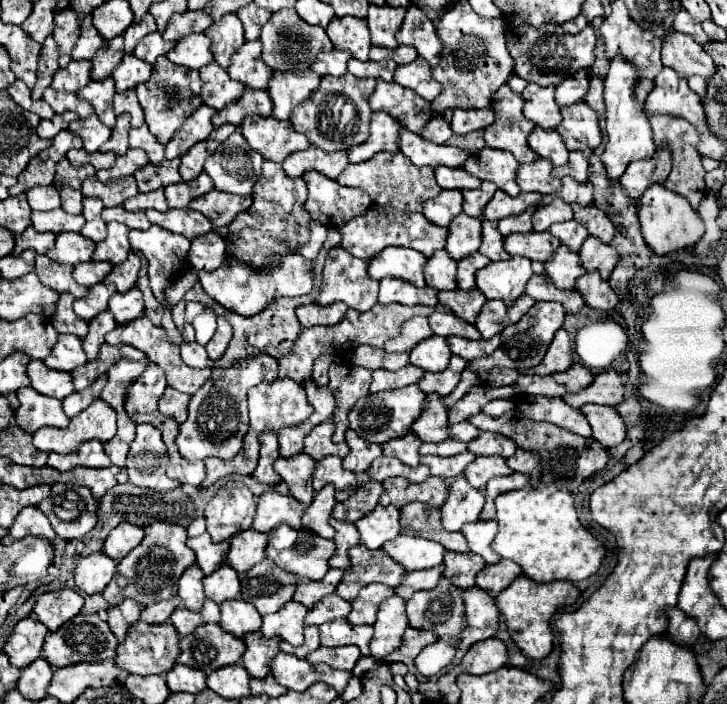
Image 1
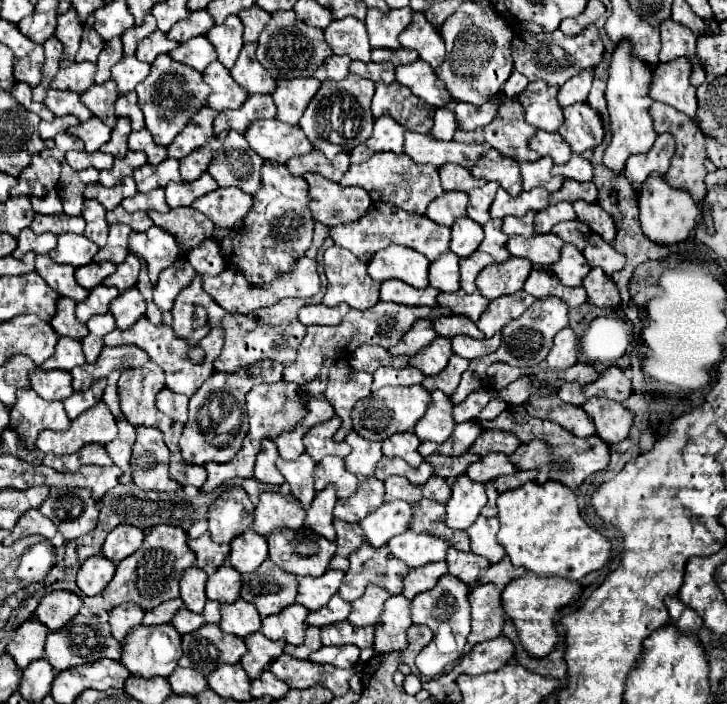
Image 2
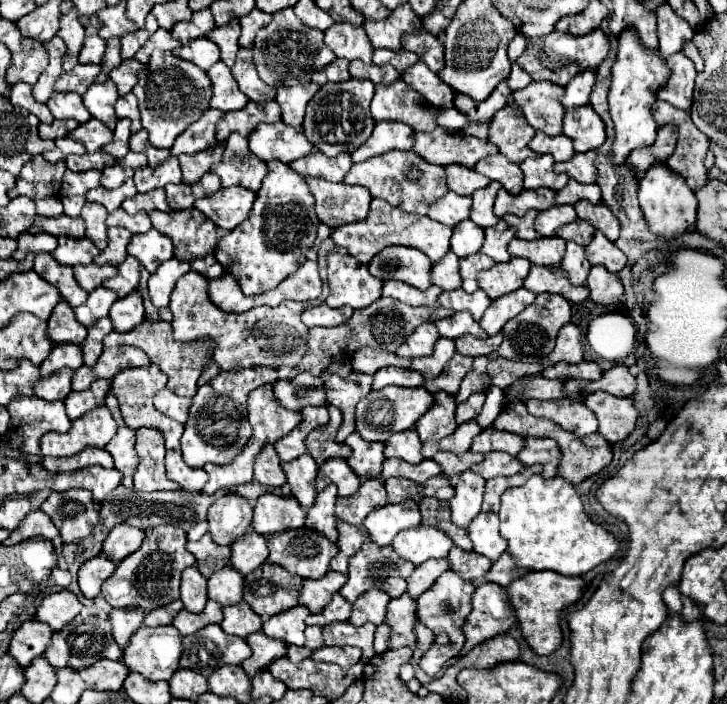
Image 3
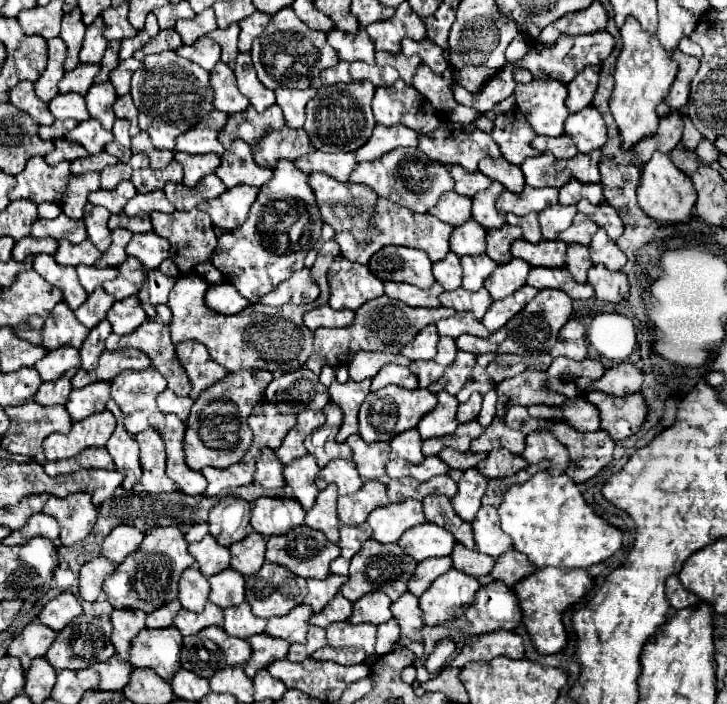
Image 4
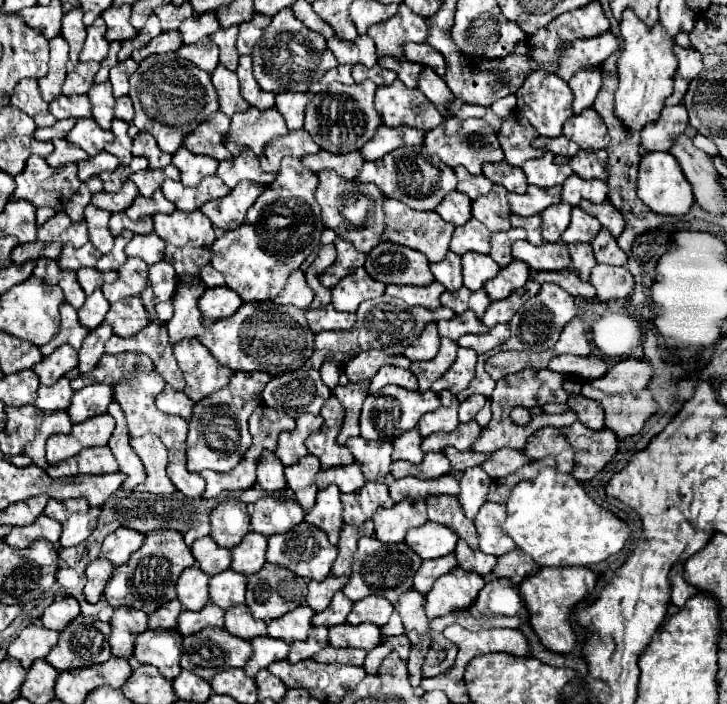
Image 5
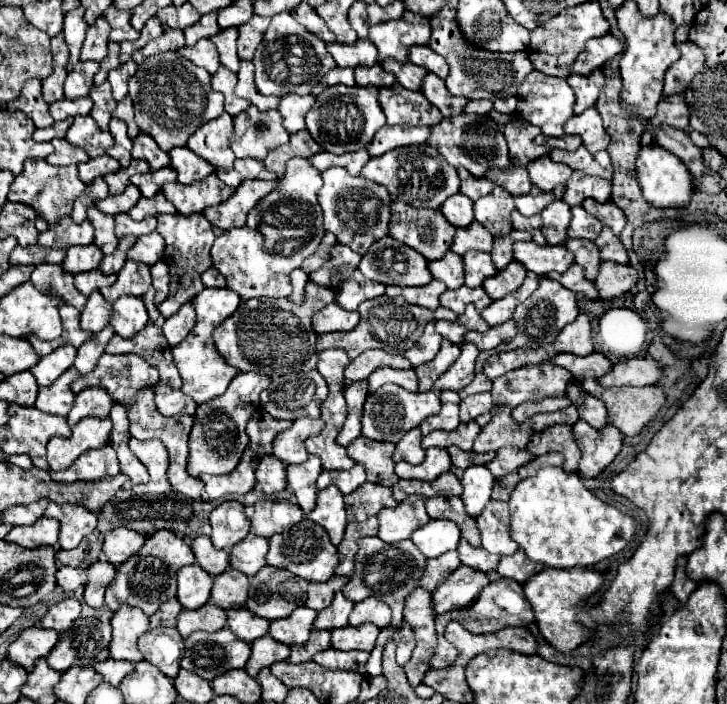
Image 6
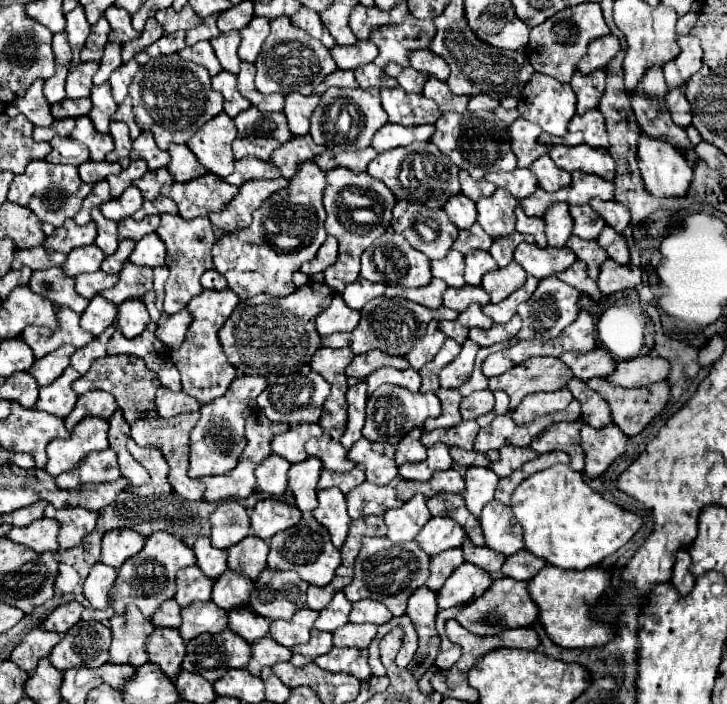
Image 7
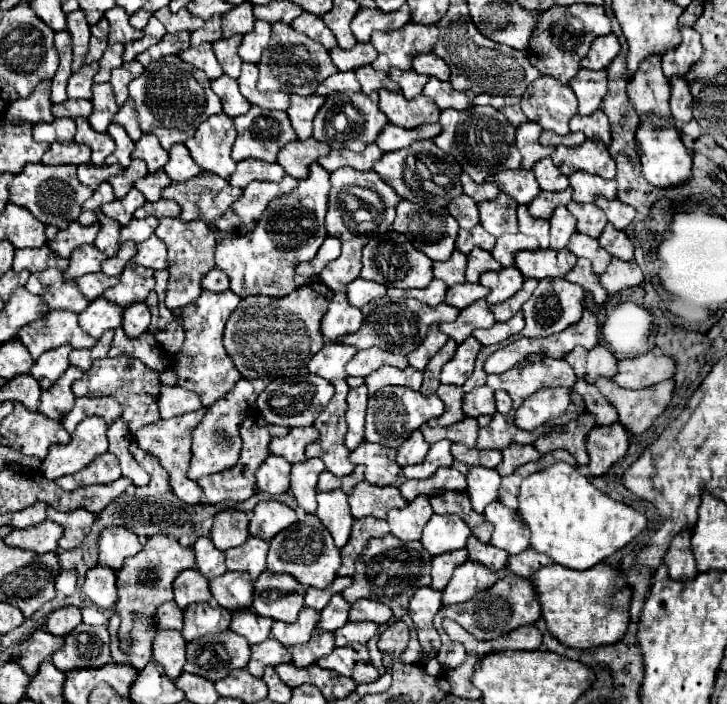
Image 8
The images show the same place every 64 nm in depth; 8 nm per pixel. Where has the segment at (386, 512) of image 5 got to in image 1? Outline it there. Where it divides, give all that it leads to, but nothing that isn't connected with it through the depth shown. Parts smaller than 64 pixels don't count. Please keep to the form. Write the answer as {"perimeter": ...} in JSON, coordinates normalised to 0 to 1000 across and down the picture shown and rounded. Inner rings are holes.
{"perimeter":[[[520,719],[512,730],[501,733],[498,739],[490,741],[490,750],[495,756],[495,770],[517,781],[523,778],[531,767],[539,767],[550,756],[550,724],[542,719]]]}

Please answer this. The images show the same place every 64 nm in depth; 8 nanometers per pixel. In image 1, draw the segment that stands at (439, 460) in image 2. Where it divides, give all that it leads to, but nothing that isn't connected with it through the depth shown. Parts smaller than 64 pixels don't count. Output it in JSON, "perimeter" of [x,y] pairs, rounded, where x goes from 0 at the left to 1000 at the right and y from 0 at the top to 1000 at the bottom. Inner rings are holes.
{"perimeter":[[[644,639],[627,645],[627,648],[619,648],[619,651],[608,651],[608,648],[578,648],[578,659],[586,659],[591,665],[591,673],[594,676],[602,676],[608,682],[613,679],[627,679],[638,670],[638,665],[655,653],[655,648]]]}

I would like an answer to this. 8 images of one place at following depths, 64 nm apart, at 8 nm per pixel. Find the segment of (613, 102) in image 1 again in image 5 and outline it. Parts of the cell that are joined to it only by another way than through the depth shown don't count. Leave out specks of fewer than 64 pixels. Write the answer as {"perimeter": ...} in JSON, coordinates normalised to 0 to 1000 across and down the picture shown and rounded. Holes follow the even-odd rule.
{"perimeter":[[[861,14],[853,31],[858,68],[847,88],[850,128],[845,142],[845,165],[858,176],[867,190],[883,188],[886,179],[900,176],[913,153],[916,136],[924,134],[924,108],[930,105],[933,85],[924,74],[927,57],[908,34],[891,40],[869,14]]]}

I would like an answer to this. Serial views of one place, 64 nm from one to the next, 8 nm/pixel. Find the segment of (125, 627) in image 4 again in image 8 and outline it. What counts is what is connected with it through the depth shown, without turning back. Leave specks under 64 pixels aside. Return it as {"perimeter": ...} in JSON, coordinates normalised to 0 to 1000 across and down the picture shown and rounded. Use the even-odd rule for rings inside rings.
{"perimeter":[[[154,872],[151,884],[149,884],[149,895],[154,903],[154,915],[151,915],[151,929],[157,935],[157,940],[162,943],[179,943],[187,952],[195,952],[206,935],[209,935],[209,906],[215,901],[215,886],[209,878],[184,878],[184,892],[179,898],[179,926],[168,926],[165,923],[165,909],[162,909],[162,889],[165,889],[165,878],[162,872]]]}

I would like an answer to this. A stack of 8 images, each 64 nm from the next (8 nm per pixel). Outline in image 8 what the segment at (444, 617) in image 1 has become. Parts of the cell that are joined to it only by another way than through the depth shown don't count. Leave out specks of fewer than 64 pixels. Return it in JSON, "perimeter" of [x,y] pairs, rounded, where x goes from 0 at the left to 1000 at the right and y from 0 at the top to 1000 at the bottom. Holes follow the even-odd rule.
{"perimeter":[[[641,795],[638,801],[633,801],[624,810],[616,832],[608,838],[608,858],[619,861],[619,858],[646,852],[655,841],[674,835],[682,824],[685,824],[685,818],[680,810],[674,810],[663,801],[655,801],[649,795]]]}

